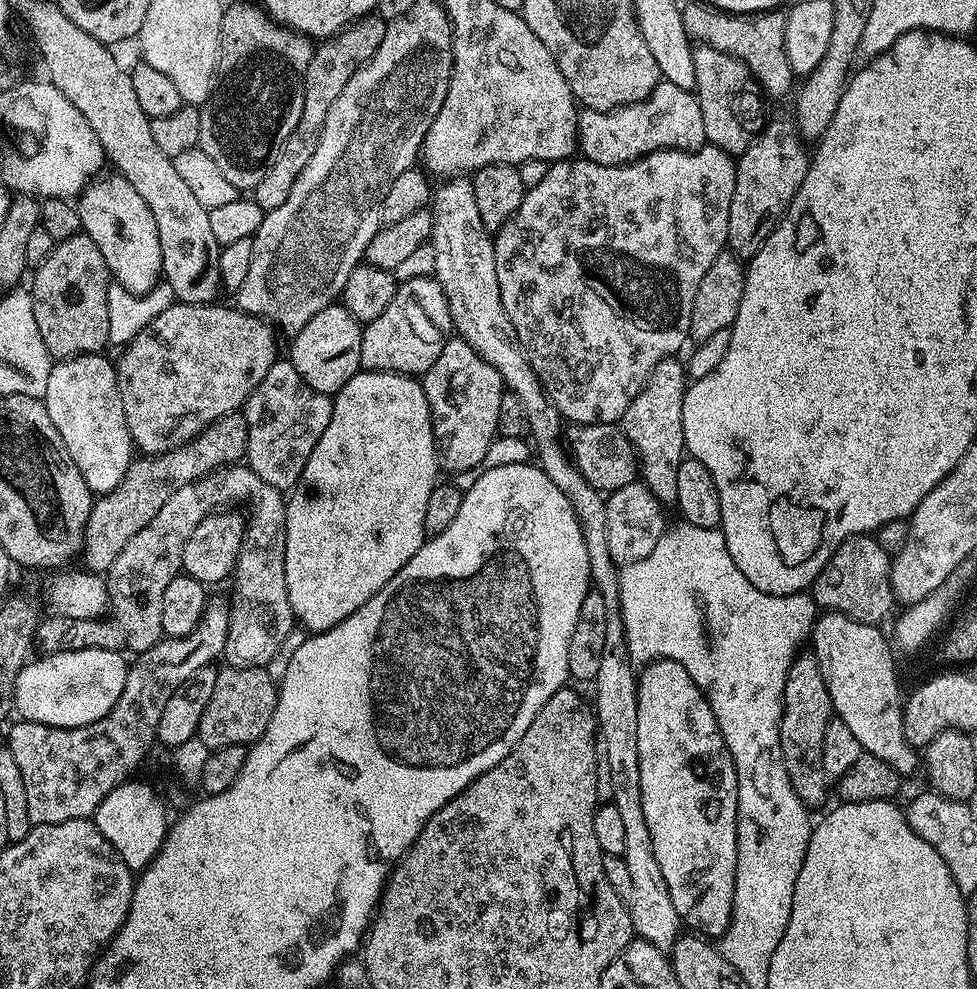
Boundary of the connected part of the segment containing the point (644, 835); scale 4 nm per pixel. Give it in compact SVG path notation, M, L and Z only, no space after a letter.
M448 178L441 184L444 185L437 192L435 189L430 200L430 243L434 250L434 278L442 286L442 294L446 294L455 335L465 340L482 359L490 362L490 366L498 370L505 389L512 392L518 402L522 402L522 410L526 410L528 431L534 441L535 455L536 452L540 455L538 467L548 475L550 482L554 482L554 486L558 486L558 490L562 490L562 494L566 494L566 498L570 498L586 538L586 554L590 554L591 587L600 592L606 602L606 646L594 681L594 711L598 721L598 736L606 740L609 775L613 779L610 803L622 810L626 833L623 857L631 879L631 894L626 903L632 915L633 933L654 946L671 950L674 942L682 935L682 925L678 910L674 910L666 878L662 878L662 869L658 867L658 858L654 858L646 814L642 814L642 786L638 778L638 676L627 655L621 651L624 648L624 623L620 617L620 574L618 565L610 558L610 544L606 542L606 500L597 488L582 478L568 455L562 443L560 411L544 393L514 330L514 322L510 322L502 306L502 294L498 290L498 266L494 262L494 240L488 228L482 226L478 205L474 203L471 179Z

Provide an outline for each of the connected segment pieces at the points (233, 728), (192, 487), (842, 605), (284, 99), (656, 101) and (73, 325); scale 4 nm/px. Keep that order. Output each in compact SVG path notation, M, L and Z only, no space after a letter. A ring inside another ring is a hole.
M221 667L216 674L210 706L206 706L202 714L198 740L201 740L208 750L222 746L255 744L270 726L270 718L276 709L277 691L277 681L270 678L267 668Z
M228 466L215 474L209 474L203 480L196 480L192 484L182 486L166 503L162 510L122 546L122 554L114 558L106 573L108 598L110 601L110 615L104 619L83 620L82 618L66 618L65 616L49 615L41 619L36 628L35 647L49 656L62 654L70 650L86 650L87 648L105 648L111 652L120 652L129 648L132 654L139 654L150 650L164 636L162 626L162 591L144 592L151 584L159 585L160 572L168 560L168 536L183 538L189 536L210 513L217 511L218 506L231 505L228 498ZM112 612L112 617L111 616ZM109 619L109 620L108 620Z
M871 535L851 536L838 546L830 562L826 562L822 574L818 574L812 583L810 595L821 609L841 612L858 622L879 625L880 620L893 615L892 604L897 603L890 582L891 569L890 554L878 546L875 538Z
M229 3L225 7L220 23L216 82L208 101L200 108L202 130L198 146L210 154L230 186L238 190L256 188L266 170L274 166L282 142L298 126L304 75L313 51L309 37L277 24L259 3Z
M661 78L642 102L627 104L609 112L593 108L581 111L576 122L576 139L583 159L593 160L596 164L623 164L641 160L646 154L663 148L677 148L683 152L701 148L706 142L706 122L702 122L702 106L696 99L695 91L687 92L682 90L682 86L674 86L674 82Z
M77 234L59 241L31 276L30 291L38 334L42 334L42 342L46 342L46 350L53 358L57 361L69 360L71 356L103 353L109 347L110 277L102 250L94 246L89 236Z

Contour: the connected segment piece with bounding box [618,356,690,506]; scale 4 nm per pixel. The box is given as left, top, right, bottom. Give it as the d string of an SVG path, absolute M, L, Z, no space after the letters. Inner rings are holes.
M667 356L650 370L644 389L634 402L626 406L626 414L619 420L624 437L632 443L638 457L638 476L645 486L665 506L675 505L678 498L678 466L686 458L682 434L682 402L690 377L683 363L676 356Z

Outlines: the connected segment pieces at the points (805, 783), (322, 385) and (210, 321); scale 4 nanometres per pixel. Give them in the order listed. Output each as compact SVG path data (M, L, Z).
M810 650L801 651L788 667L786 674L784 705L780 719L780 745L790 786L794 786L794 794L798 794L804 807L809 810L820 807L823 809L823 804L828 800L830 781L826 770L822 770L822 741L826 735L826 726L833 718L830 694L826 690L826 682L822 678L822 670L818 666L816 656Z
M337 302L326 306L326 310L318 310L302 330L291 337L292 353L290 359L294 370L302 374L306 386L318 390L322 394L335 397L337 392L361 371L362 358L362 325L350 314L343 303Z
M177 302L171 304L169 308L162 310L162 314L158 314L158 318L154 318L154 322L150 322L150 326L143 328L126 345L121 351L124 353L121 354L120 360L115 361L118 394L122 398L122 414L126 414L126 426L129 434L132 435L132 443L139 451L141 448L141 453L149 456L159 456L162 452L173 452L174 449L181 448L184 444L192 443L193 438L206 431L215 420L221 420L223 416L231 412L241 411L252 391L258 386L258 382L262 382L262 378L266 378L266 370L270 370L270 366L276 363L278 353L276 353L276 340L272 337L274 335L273 329L265 321L258 320L246 312L241 312L239 307L223 308L218 303L184 304Z

